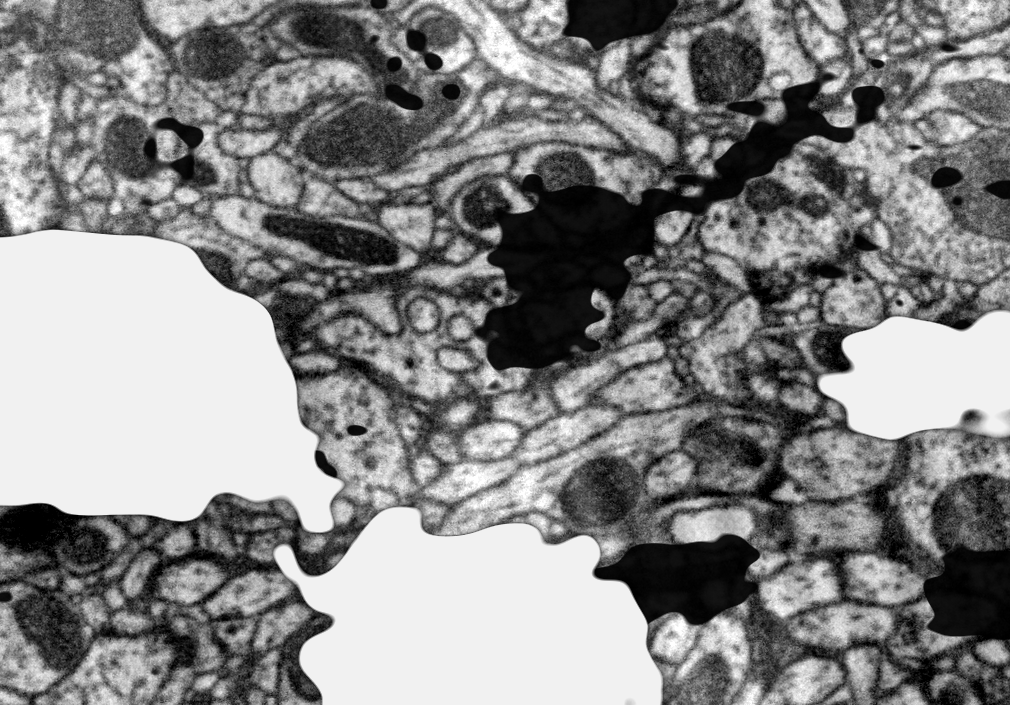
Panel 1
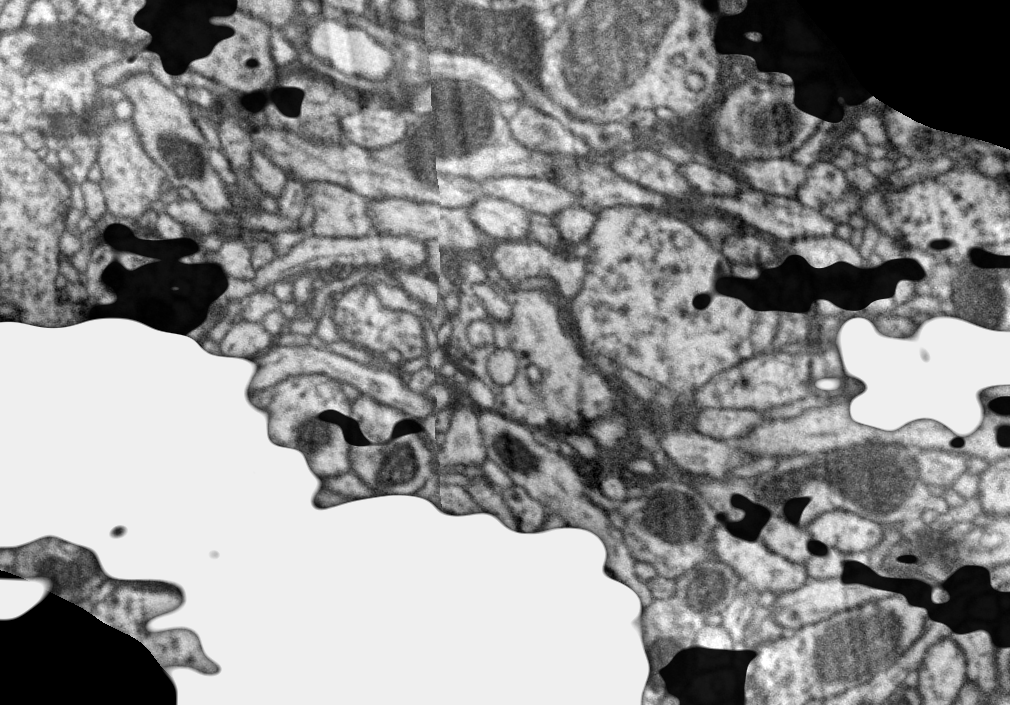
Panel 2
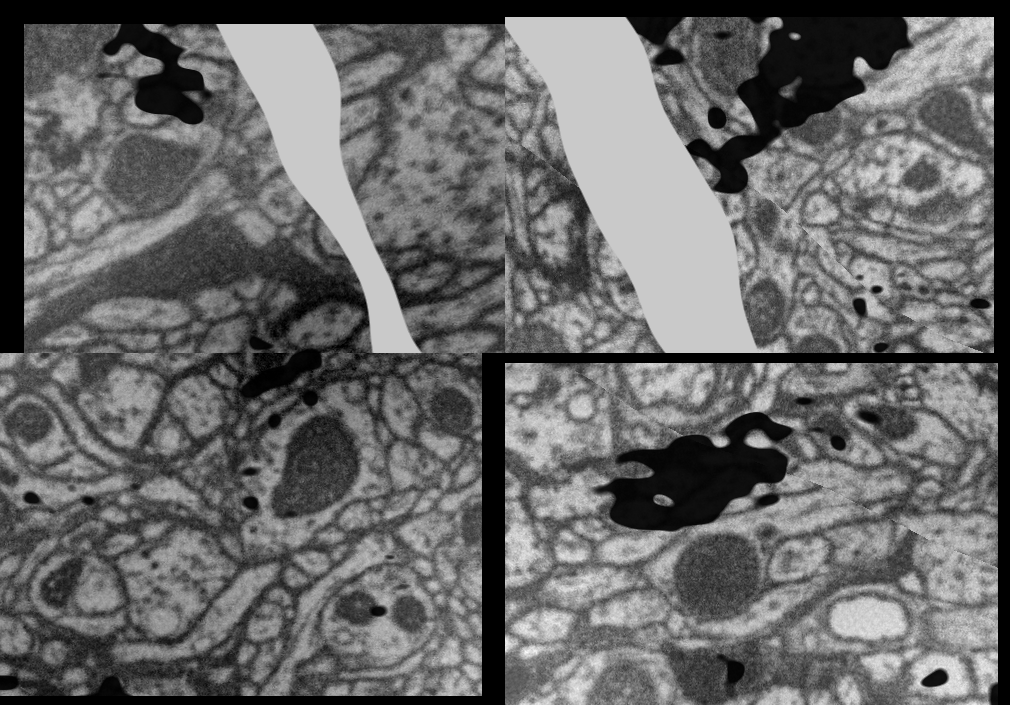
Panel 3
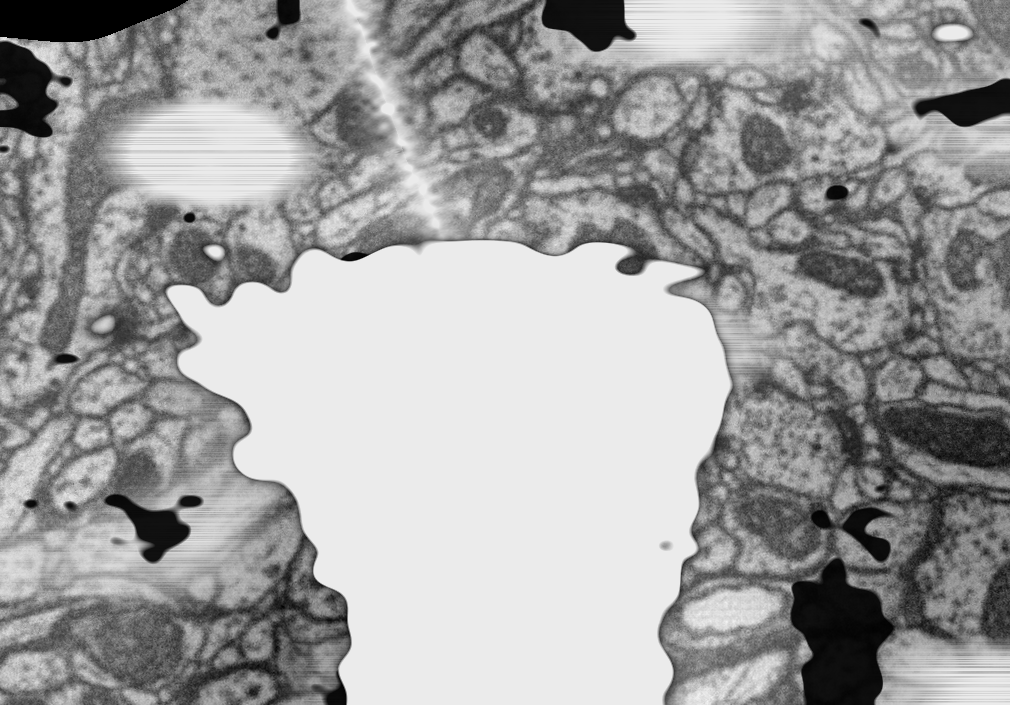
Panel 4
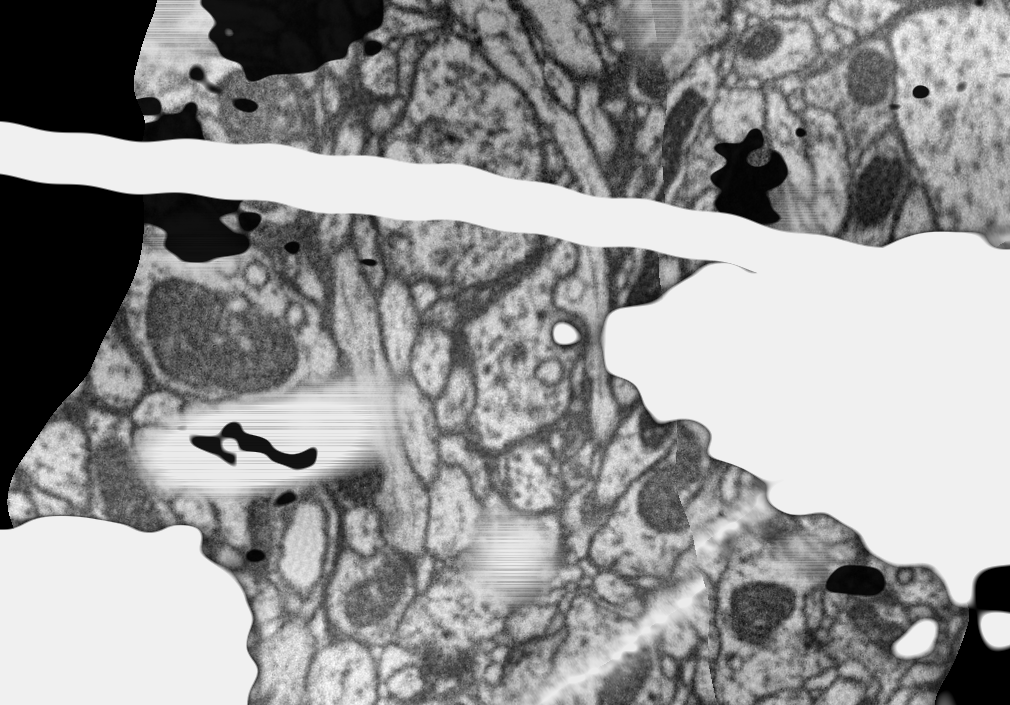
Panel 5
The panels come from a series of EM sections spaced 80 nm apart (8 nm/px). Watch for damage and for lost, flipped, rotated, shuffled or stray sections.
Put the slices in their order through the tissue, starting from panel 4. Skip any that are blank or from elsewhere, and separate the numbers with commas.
4, 5, 1, 2, 3

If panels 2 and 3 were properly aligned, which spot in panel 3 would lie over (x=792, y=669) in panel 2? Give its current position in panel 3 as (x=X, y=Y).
(x=569, y=314)

